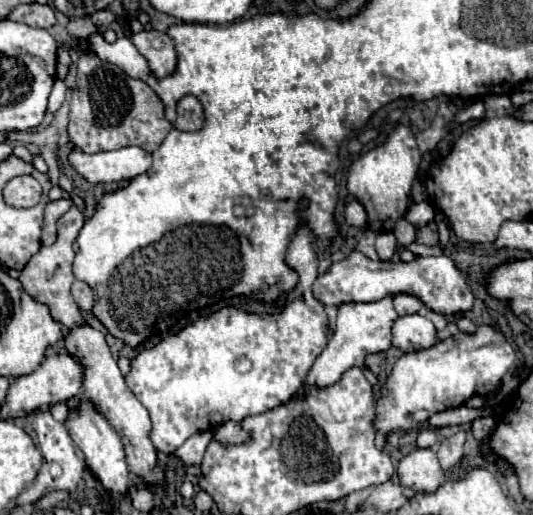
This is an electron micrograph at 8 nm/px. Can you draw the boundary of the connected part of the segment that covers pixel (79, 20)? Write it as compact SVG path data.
M72 17L68 23L68 31L76 39L84 39L96 31L96 25L90 21L90 17Z

